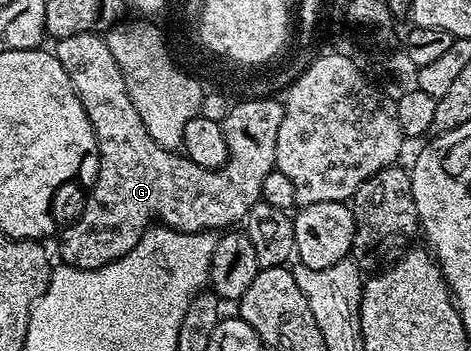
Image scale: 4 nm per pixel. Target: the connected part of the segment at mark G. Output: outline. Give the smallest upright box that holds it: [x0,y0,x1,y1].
[52,32,283,270]

